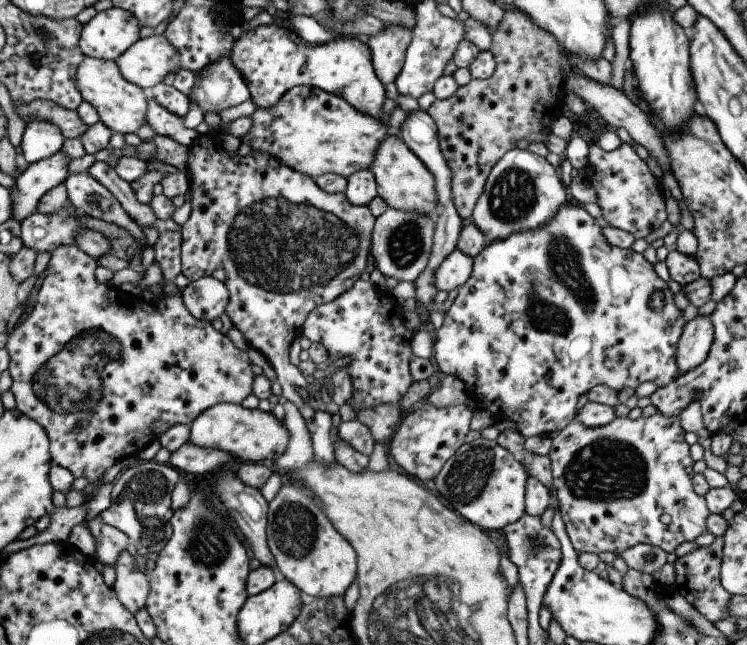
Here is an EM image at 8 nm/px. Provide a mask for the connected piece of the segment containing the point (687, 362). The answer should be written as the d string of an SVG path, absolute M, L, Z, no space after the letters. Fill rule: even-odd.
M698 315L685 324L677 344L677 365L679 374L696 368L706 360L713 341L711 315Z

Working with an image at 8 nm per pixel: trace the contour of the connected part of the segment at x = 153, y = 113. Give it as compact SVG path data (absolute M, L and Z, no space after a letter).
M149 96L147 101L146 123L150 124L152 130L157 135L168 136L174 142L178 142L178 144L183 144L187 147L190 147L199 137L199 133L195 129L188 129L184 126L183 118L166 110L152 96Z

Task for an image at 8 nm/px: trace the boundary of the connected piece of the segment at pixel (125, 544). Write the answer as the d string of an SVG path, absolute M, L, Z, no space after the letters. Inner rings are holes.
M100 515L86 521L94 538L96 558L113 567L120 551L130 550L128 536L116 527L106 524Z

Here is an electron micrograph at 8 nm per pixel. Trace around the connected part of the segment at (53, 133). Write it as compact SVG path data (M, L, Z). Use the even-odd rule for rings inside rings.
M32 121L25 126L20 147L31 165L56 154L63 148L64 139L62 131L50 121Z

